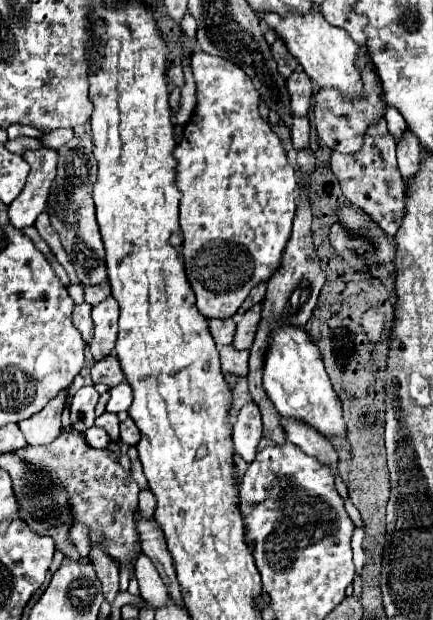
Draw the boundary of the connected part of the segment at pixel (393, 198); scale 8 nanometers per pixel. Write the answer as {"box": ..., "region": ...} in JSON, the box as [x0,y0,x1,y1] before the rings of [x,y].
{"box":[331,118,403,234],"region":[[[379,118],[367,128],[367,134],[363,138],[363,150],[359,154],[339,154],[333,152],[331,156],[333,162],[333,174],[337,176],[343,194],[347,200],[361,210],[365,210],[381,228],[385,234],[395,234],[399,228],[399,222],[403,218],[403,178],[397,168],[397,158],[395,158],[395,138],[387,130],[385,118]]]}

